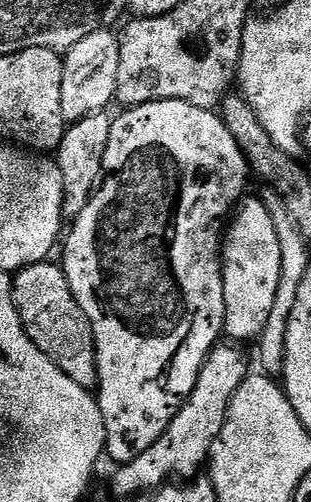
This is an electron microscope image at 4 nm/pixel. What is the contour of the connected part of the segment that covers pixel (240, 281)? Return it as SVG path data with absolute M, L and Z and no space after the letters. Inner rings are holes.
M246 198L244 202L236 208L235 214L232 216L231 222L228 224L227 230L223 236L223 266L221 276L223 277L223 293L225 294L225 330L226 336L230 335L230 340L241 341L237 339L253 339L260 340L265 326L269 324L271 317L271 309L275 309L275 293L279 293L279 277L281 276L281 266L283 265L283 253L281 252L281 242L279 241L279 223L273 220L273 215L269 212L269 207L261 199Z

